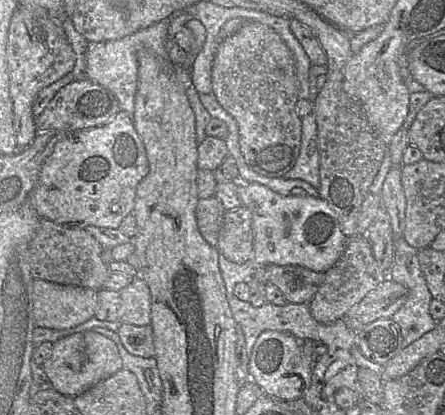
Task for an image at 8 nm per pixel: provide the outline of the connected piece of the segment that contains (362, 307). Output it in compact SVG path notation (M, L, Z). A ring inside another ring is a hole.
M384 280L344 316L346 326L354 331L381 318L391 318L405 303L408 290L393 280Z

